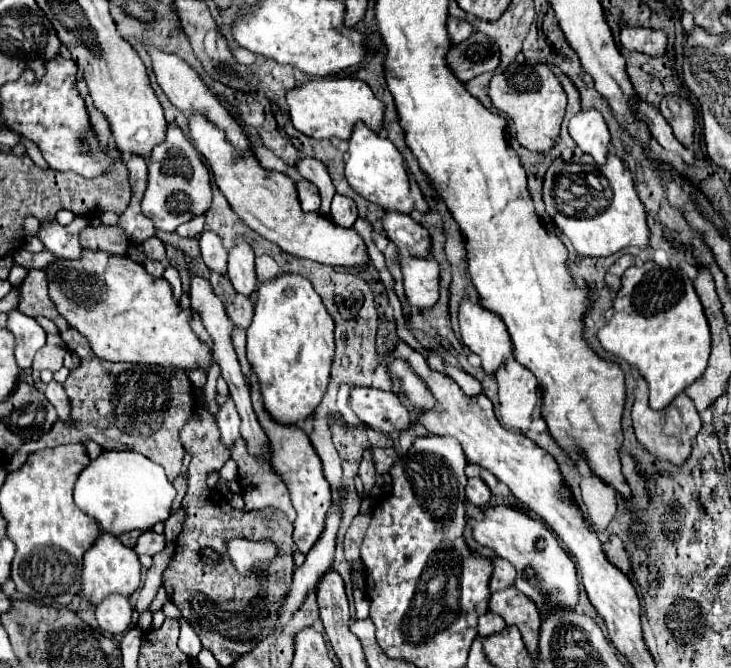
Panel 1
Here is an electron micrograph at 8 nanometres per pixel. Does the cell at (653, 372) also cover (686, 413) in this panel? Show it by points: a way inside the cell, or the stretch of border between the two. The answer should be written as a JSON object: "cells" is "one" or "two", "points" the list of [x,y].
{"cells":"two","points":[[637,375],[645,378],[650,393],[649,405],[651,409],[662,411],[673,402],[673,399],[676,399],[681,393],[685,392]]}

